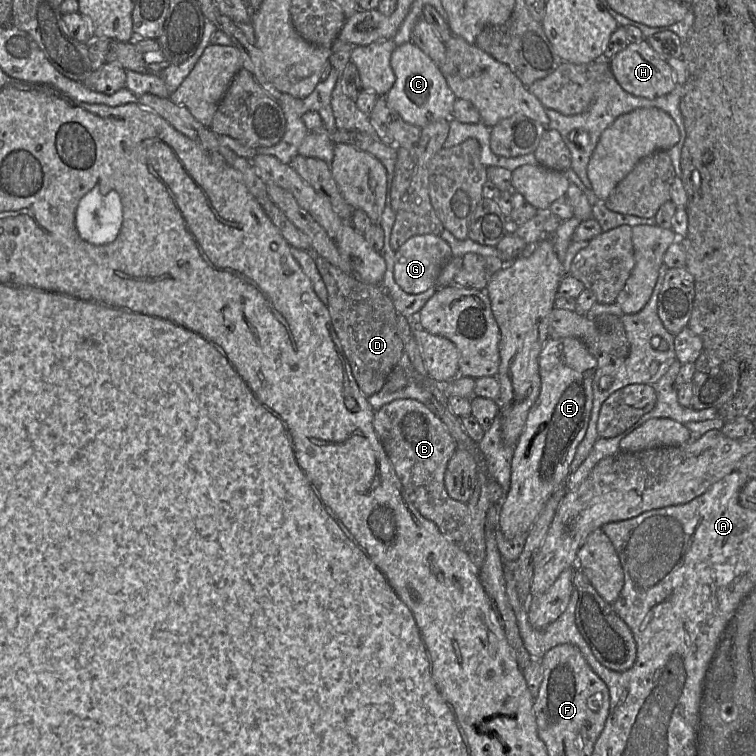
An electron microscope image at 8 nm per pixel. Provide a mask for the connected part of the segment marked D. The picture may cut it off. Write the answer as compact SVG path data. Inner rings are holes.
M316 256L316 267L325 283L327 309L335 333L361 393L371 397L384 386L388 376L401 361L406 362L405 343L397 330L397 312L380 285L361 282L352 274L345 274L326 259Z

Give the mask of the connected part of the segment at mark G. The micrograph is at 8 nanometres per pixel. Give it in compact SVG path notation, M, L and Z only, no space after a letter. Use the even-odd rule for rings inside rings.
M413 236L395 253L395 281L408 294L425 292L436 287L440 272L452 257L449 244L441 237Z

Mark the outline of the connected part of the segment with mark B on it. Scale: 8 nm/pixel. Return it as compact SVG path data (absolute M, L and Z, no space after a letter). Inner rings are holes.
M402 398L376 411L373 427L408 501L446 537L461 542L469 525L469 512L467 504L452 499L445 488L445 470L457 443L442 420L427 405Z

